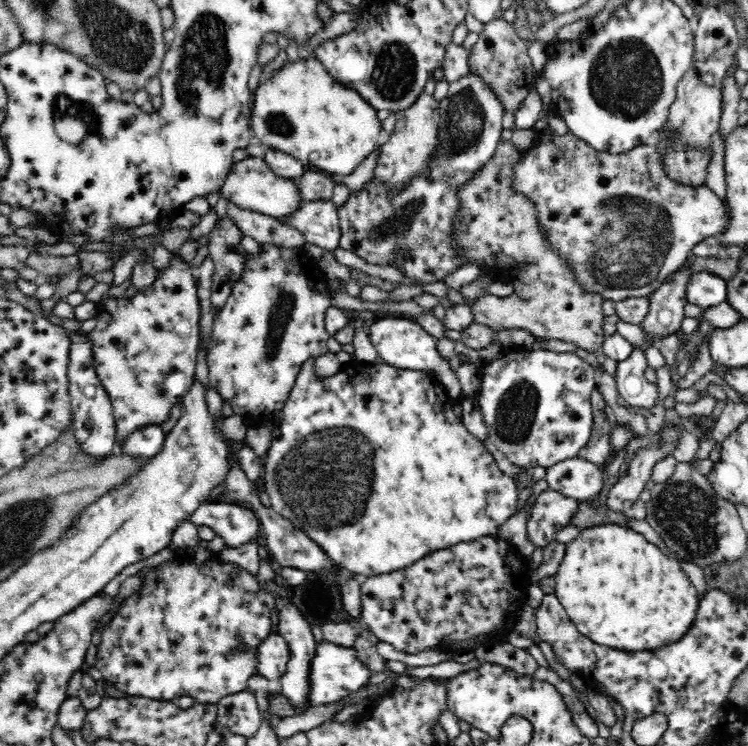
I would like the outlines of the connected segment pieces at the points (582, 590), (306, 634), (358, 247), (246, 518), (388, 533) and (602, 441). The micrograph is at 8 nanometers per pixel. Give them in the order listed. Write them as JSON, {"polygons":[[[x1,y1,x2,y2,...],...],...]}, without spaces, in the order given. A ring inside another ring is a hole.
{"polygons":[[[604,523,600,526,581,529,577,538,567,544,563,560,564,562,560,563,558,572,553,577,555,580,554,595,558,596,560,604,564,606,564,610,568,612,568,616,570,616,570,620,576,624,576,628,578,628,584,636,588,636,592,642,600,646,606,646,614,650,622,650,622,652,656,650,662,648,664,644,674,644,674,642,682,640,682,638,688,634,696,620,696,612,698,612,701,598,698,598,694,586,690,584,690,580,686,578,686,574,682,572,682,568,678,566,678,562,672,560,672,558,668,558,668,556,664,556,654,544,646,542,646,538,641,533,634,531,630,527,620,526,616,523]],[[274,596,275,610,277,612,277,633,287,642,289,648,289,661,286,663,286,670,279,678,281,684,281,691,284,697,288,697,294,705,303,705,307,701,309,684,309,666,310,661,314,658,317,641,312,637,310,631,311,624,304,619,299,613,299,610,292,604,289,598]],[[474,71,468,72,466,76,450,83,447,96,439,100,439,114,441,120,438,130,438,147,436,154,432,156,432,168,430,176,416,176,408,182,408,186,400,192,393,194,393,190,387,190,381,182,370,180,362,192,351,196,343,207,337,209,340,230,340,247,355,252,372,264,386,264,396,266,409,276,415,276,424,285,428,282,441,281,446,274,463,266,463,258,457,256,457,252,449,246,449,230,455,221,457,211,457,190,459,186,467,181,481,166,495,153,496,145,502,138,504,129,503,117,506,107,502,99,494,93,494,89,484,81,484,77],[410,249,406,260,395,264,395,250]],[[209,501,198,506,184,520,196,528,206,526,224,540,228,548,242,546,260,534,259,520,240,504]],[[308,358,308,361,304,362,304,365,302,365,300,372,298,373,294,389,290,394,290,399,288,399,286,404,284,404,282,419,276,425,276,432,273,436,271,448,268,450,263,461,263,474,260,476,259,485,261,485,261,488,265,488,265,492,270,500,270,508,284,516,284,518,292,521,292,524,297,529,300,528,302,532,305,532,325,552,327,558,330,559,337,568,346,568,346,570,350,570,354,576,360,576,362,579,371,577,372,575,391,573,395,570,406,568,407,566,414,564,416,561,419,561,420,558,424,558,425,556,428,556,428,554,436,552,436,550,442,550,449,546,454,546,459,542,472,542,478,538,484,538,484,536,497,536,496,533,499,528,514,515,519,488,509,476,506,476,506,474,498,468,495,459,485,448,484,443,480,442,477,438,474,438,474,436,466,430,466,427,461,422,457,402,454,401,453,398,450,398,448,392,444,389,443,384,439,382,432,371,399,369,377,359,373,362,373,364,368,364,368,362,355,362,353,367,348,366,347,368,338,371,334,374,334,376,330,376,326,379,318,379,318,377,314,374,315,361,316,358]],[[597,387,592,390,592,413,594,426,592,426,590,440,584,448,578,450,575,458,593,463,596,466,606,465,608,453,611,448,610,426,605,412,605,400]]]}

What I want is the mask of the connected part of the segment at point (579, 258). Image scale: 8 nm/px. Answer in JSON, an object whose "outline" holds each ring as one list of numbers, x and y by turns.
{"outline":[[571,132,562,136,551,133,536,137,526,149,524,160,514,163,513,169,514,187,536,203,544,235,556,245,560,257,572,263,578,281,614,303,634,297,648,298,666,283,666,277,677,272,693,246,726,232,732,222,726,198,720,198,706,185,682,186,666,178,659,154,651,143,624,154,608,154,590,148]]}

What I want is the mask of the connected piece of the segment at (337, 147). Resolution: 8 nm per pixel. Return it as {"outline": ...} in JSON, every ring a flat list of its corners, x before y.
{"outline":[[315,58,284,64,270,80,260,83,252,102,249,121,254,136,258,136,268,147,291,154,307,169,331,176,348,176,380,146,380,122,377,110,358,91,339,83]]}

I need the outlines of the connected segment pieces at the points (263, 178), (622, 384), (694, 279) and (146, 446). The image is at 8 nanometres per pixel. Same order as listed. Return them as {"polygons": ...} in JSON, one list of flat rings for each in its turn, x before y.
{"polygons":[[[248,156,240,162,233,163,228,171,221,191,228,201,236,205,266,216,273,216,281,221,290,218,294,212,302,207,304,195,300,191,300,181,274,174,265,163,264,157]],[[634,346,630,356,619,362,617,366,616,383,621,398,628,405,648,410,656,404,659,398,659,388,656,384,647,382,644,378,644,370,650,362,647,359,643,346]],[[700,271,688,277,685,286,687,304,707,309,724,302,726,295,726,281,714,273]],[[144,426,126,438,124,447,121,447,118,452,137,456,137,458,152,458,164,450,164,442,166,442,166,433,162,427]]]}

